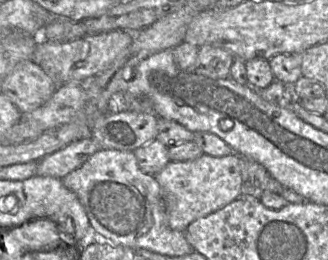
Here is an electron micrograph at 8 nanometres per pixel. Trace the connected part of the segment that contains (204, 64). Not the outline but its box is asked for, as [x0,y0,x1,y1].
[193,45,235,79]

